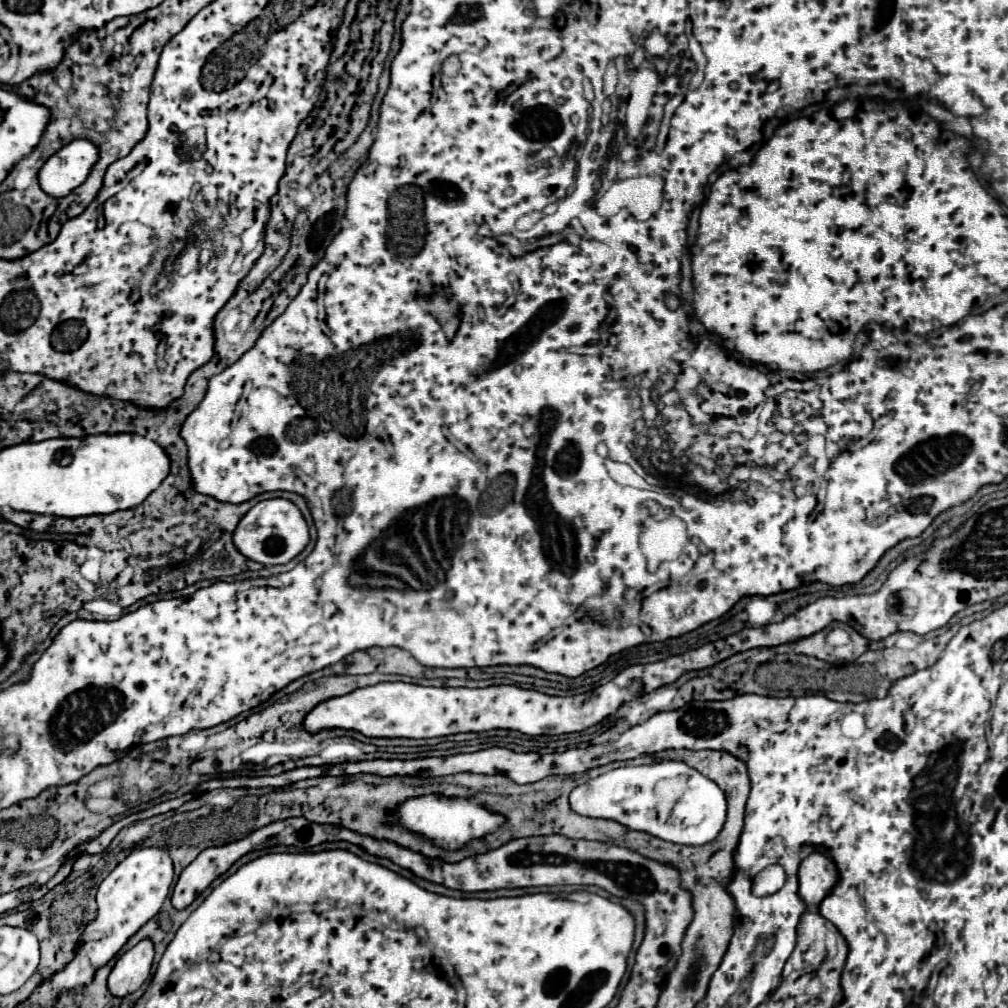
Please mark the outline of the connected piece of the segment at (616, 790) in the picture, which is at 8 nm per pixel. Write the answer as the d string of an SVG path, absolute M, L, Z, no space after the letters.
M661 761L655 765L607 771L575 787L569 795L569 805L583 817L611 819L629 829L645 831L679 845L703 845L715 839L727 811L725 793L711 779L681 761Z

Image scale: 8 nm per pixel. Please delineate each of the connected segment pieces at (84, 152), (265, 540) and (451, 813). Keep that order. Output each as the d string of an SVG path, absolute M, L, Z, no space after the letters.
M75 139L67 143L41 167L41 189L53 197L63 197L71 193L75 187L79 187L79 183L83 183L83 179L87 179L91 163L95 163L95 159L97 151L91 141Z
M267 499L251 507L233 533L235 547L247 557L263 565L287 563L297 557L309 543L309 527L295 503L289 499Z
M425 795L417 799L407 799L397 807L399 821L415 833L425 835L433 843L439 843L447 849L459 849L465 843L469 843L475 837L485 837L487 833L495 831L505 819L501 815L495 815L481 805L475 805L469 799L447 799L441 795Z

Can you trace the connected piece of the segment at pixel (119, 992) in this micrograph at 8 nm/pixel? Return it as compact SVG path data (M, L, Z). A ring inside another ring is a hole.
M150 939L139 941L133 949L121 953L109 973L109 991L115 997L125 997L137 991L151 973L154 945Z

